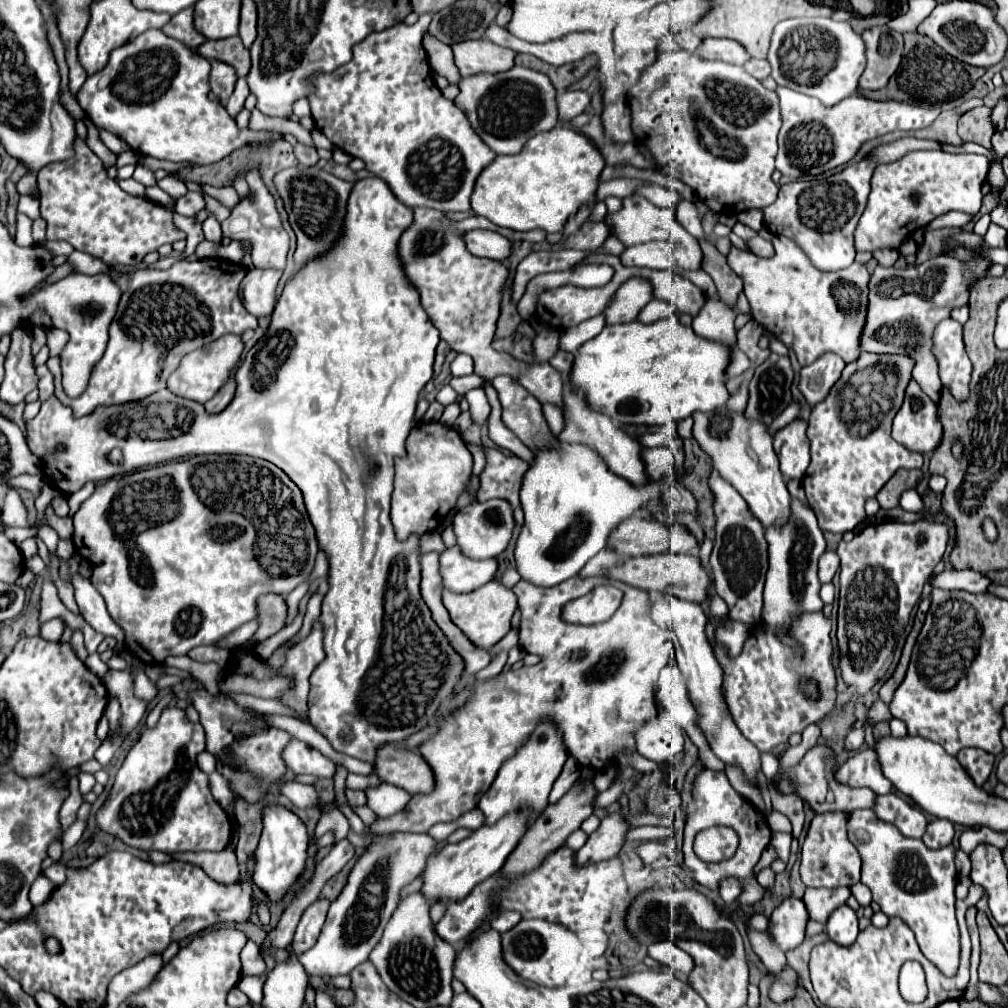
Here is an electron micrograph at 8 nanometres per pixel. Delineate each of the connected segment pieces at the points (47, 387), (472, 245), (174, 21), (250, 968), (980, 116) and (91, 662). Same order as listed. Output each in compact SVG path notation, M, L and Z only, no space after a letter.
M43 364L43 366L37 366L37 376L39 376L39 400L44 402L53 396L53 374L49 372L49 368Z
M473 230L469 234L465 234L465 242L467 242L467 250L479 258L489 258L495 262L503 262L511 256L511 240L503 238L497 232L489 232L489 230Z
M185 8L185 10L181 10L179 14L175 14L173 18L171 18L171 22L169 24L165 24L163 26L163 32L167 34L167 36L171 36L171 38L177 38L177 40L181 40L183 44L187 44L189 48L199 48L207 38L203 38L197 30L195 30L195 26L193 26L193 8Z
M249 940L241 952L241 976L263 974L263 972L265 972L265 962L259 956L259 946Z
M981 106L965 112L959 120L959 136L967 142L977 142L991 150L991 138L995 134L995 126L991 122L991 108Z
M98 653L89 655L85 661L85 664L93 673L95 673L100 678L102 678L109 670L107 664L101 661Z

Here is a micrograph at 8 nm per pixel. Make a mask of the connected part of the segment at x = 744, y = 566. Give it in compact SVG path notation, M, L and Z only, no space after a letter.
M717 472L711 474L711 490L715 494L717 514L717 536L711 554L711 570L715 578L715 594L721 596L729 606L729 618L747 624L757 624L763 608L763 584L767 572L767 542L763 524L751 514L741 494L725 482Z

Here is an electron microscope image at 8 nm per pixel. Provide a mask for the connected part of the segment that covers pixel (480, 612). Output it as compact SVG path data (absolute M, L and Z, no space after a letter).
M491 580L469 594L451 594L451 590L443 590L443 604L449 610L451 620L467 634L473 644L481 648L491 648L511 630L511 618L519 608L513 590L507 588L501 580Z

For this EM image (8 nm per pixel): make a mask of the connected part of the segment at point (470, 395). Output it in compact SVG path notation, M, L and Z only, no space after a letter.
M477 388L477 390L467 392L465 398L467 398L467 402L469 402L469 412L471 412L473 424L477 424L479 428L487 426L487 418L489 418L489 414L491 414L491 406L489 406L489 402L487 402L485 392L483 392L481 388Z

